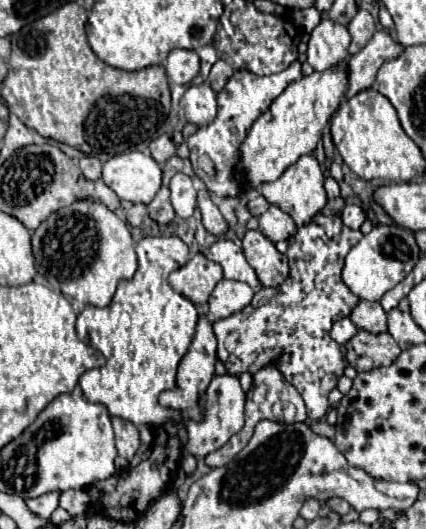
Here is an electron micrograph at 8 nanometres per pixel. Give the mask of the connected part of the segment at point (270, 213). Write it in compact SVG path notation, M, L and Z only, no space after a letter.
M270 206L258 220L260 220L260 232L272 242L288 240L296 234L294 220L286 212L282 212L278 206Z

